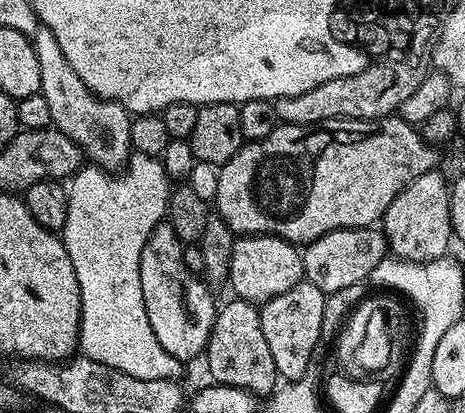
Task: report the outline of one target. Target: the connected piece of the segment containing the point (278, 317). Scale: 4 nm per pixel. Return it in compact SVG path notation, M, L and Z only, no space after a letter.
M302 279L291 291L275 295L266 305L260 306L263 335L271 346L278 374L286 382L297 381L314 364L313 352L322 344L323 307L327 294L314 283Z

